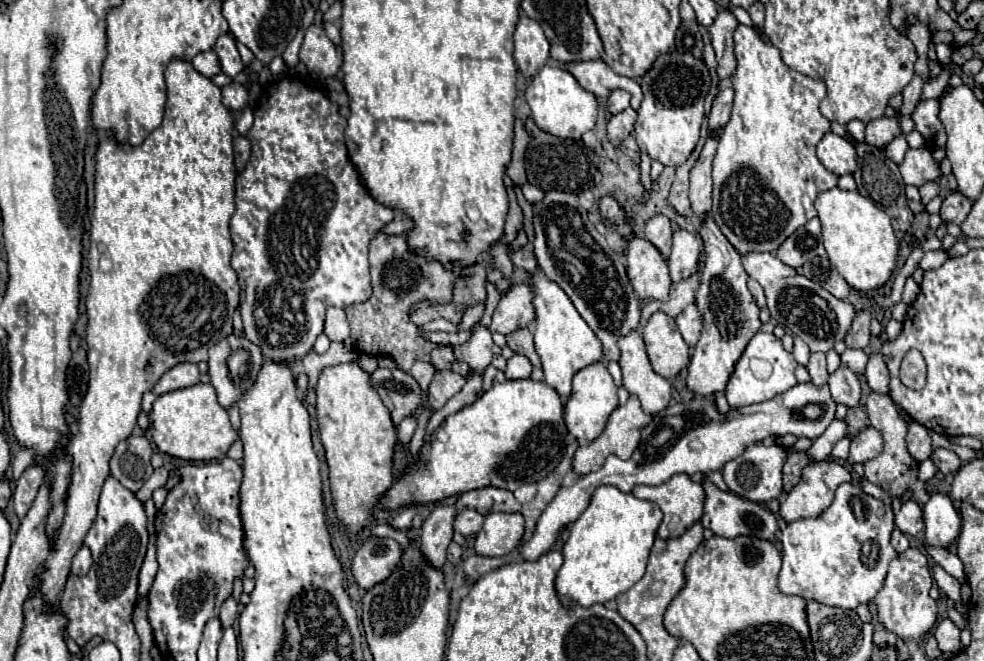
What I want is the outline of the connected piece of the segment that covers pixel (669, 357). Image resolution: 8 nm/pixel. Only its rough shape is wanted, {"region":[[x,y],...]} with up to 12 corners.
{"region":[[654,313],[642,337],[658,375],[674,379],[690,363],[676,321]]}

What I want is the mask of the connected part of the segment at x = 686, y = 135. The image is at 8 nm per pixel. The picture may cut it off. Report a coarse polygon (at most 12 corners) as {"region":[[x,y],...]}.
{"region":[[666,53],[640,81],[634,139],[682,165],[704,119],[710,73]]}

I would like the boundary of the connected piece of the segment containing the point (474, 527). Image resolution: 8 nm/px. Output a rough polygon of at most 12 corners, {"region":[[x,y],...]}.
{"region":[[464,509],[454,529],[472,537],[482,529],[484,517],[474,509]]}

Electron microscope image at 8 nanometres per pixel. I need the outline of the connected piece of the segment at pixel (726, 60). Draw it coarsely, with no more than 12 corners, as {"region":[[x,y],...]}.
{"region":[[730,9],[708,27],[718,61],[716,73],[728,79],[736,69]]}

